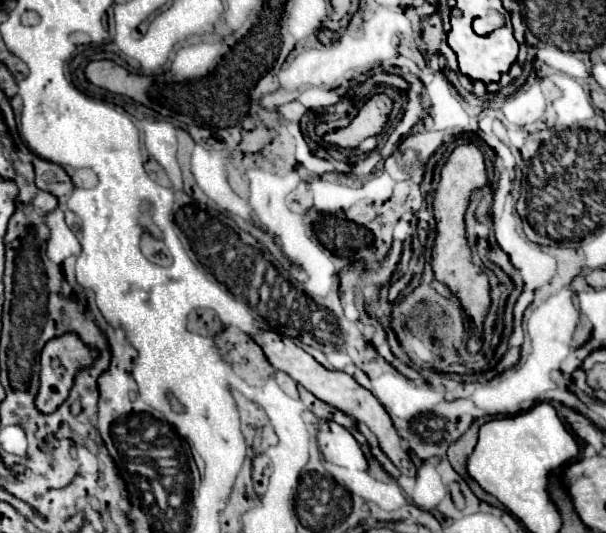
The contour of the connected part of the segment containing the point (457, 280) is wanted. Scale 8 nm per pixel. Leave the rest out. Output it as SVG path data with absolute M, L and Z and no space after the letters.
M472 143L458 145L452 151L446 165L442 167L442 179L434 195L434 215L438 223L438 237L436 237L436 245L432 253L432 259L434 259L432 269L436 279L444 283L460 299L466 315L472 321L474 331L482 331L482 323L488 315L492 299L490 299L488 275L472 263L472 251L470 251L470 245L466 239L466 227L464 227L464 213L468 209L470 195L478 187L484 187L486 183L488 183L486 165L484 165L484 155L480 153L480 149Z

